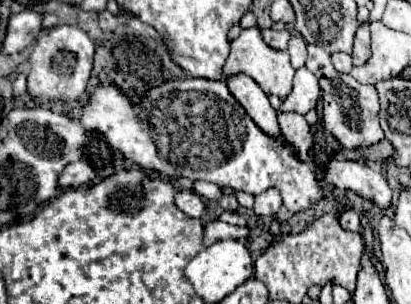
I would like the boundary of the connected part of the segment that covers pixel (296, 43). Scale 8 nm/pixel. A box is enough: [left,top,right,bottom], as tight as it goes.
[289,36,307,68]

